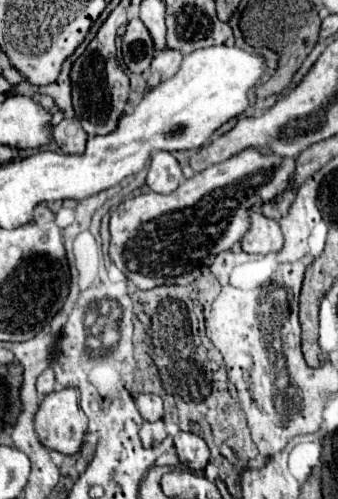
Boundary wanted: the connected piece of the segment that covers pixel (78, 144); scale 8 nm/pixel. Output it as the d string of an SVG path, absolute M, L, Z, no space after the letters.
M64 119L54 127L54 141L68 155L82 155L86 149L86 131L78 119Z

